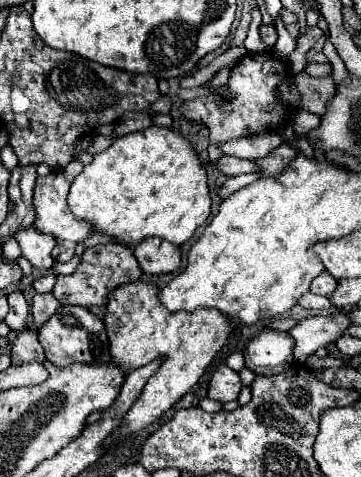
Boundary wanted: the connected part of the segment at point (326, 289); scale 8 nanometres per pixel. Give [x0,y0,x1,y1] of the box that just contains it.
[310,272,338,296]

